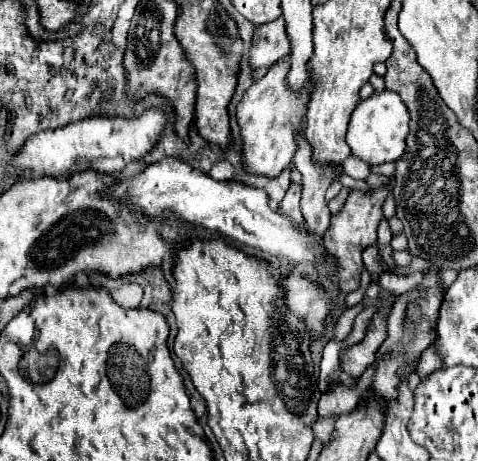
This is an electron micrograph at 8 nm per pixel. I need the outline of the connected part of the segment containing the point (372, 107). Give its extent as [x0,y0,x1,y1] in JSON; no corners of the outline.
[346,90,408,166]

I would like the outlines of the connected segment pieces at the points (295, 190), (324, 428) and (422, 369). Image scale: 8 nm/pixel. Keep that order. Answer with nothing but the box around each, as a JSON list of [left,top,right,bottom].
[[280,184,302,224],[314,416,336,444],[416,341,442,379]]

